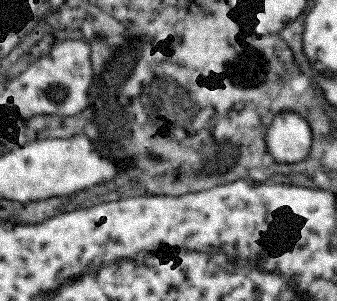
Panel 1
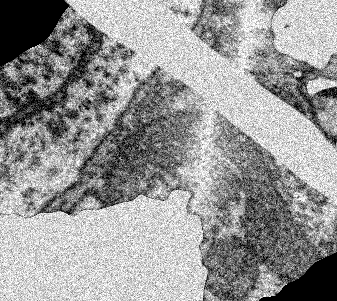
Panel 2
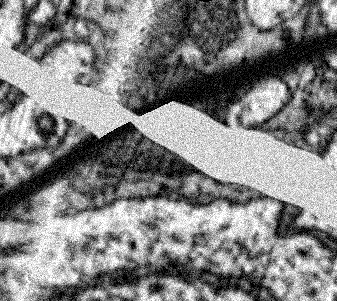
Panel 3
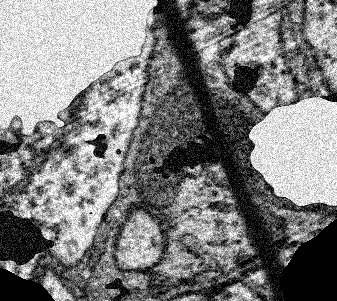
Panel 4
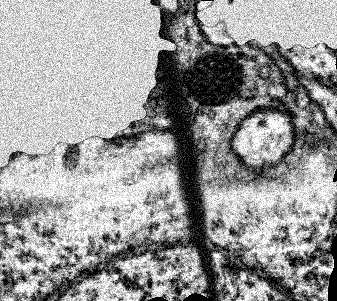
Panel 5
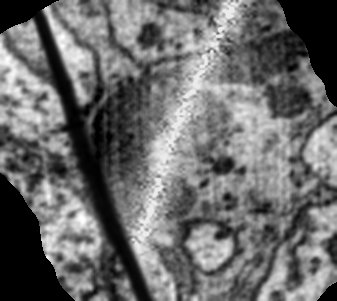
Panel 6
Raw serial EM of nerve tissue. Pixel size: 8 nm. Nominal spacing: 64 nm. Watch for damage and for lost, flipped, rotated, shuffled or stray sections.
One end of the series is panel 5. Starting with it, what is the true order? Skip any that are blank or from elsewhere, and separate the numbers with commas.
5, 1, 6, 4, 2, 3

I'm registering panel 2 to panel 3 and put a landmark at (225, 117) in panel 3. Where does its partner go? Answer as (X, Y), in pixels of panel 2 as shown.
(103, 187)

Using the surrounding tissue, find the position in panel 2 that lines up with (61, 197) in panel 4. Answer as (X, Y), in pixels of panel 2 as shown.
(23, 169)

